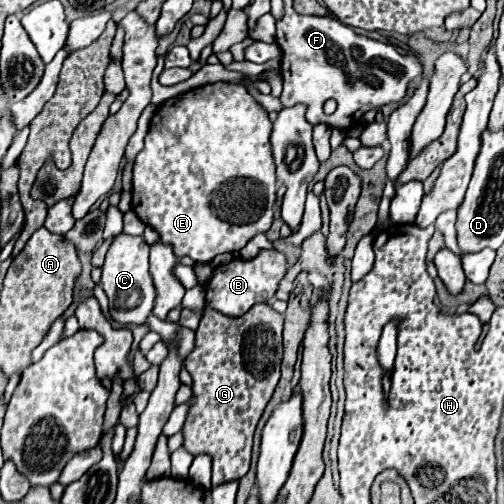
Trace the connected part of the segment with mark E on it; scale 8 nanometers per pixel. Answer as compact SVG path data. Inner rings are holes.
M214 82L206 84L194 90L188 90L176 98L166 100L164 104L158 106L152 126L144 138L144 148L138 152L136 162L134 162L134 178L132 178L132 210L138 214L138 218L154 228L160 234L160 240L164 244L170 244L174 248L174 254L178 258L190 256L196 262L210 262L216 254L224 252L236 252L246 246L246 242L256 236L258 232L266 232L272 224L274 216L274 200L276 200L276 176L274 176L274 158L272 158L272 148L270 148L270 132L272 132L272 122L268 118L268 112L250 96L244 84L240 82Z

